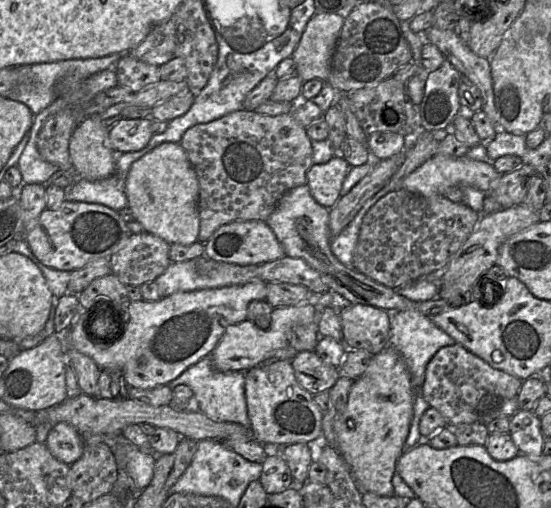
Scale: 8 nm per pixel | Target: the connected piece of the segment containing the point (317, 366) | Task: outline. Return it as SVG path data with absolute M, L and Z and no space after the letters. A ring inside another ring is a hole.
M315 351L297 353L290 362L297 382L312 396L329 391L340 377L338 368L323 362Z

